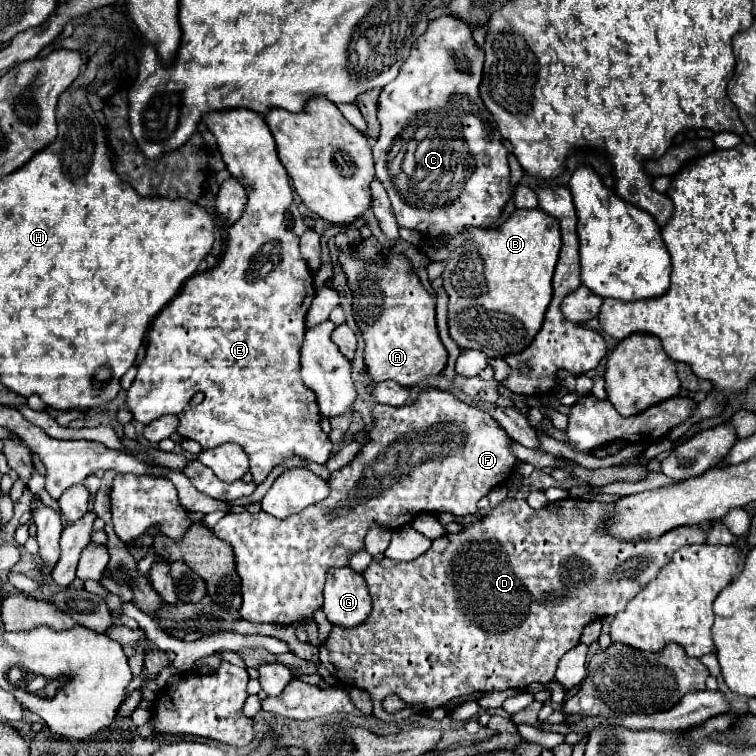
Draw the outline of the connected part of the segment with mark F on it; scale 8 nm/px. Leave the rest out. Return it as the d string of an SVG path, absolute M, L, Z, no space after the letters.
M427 386L419 392L417 400L411 404L403 404L403 406L381 406L375 404L371 410L371 418L373 418L373 428L367 432L365 442L359 450L359 454L343 468L339 468L337 472L331 472L327 484L329 484L329 496L309 508L305 508L305 512L299 512L291 518L285 520L277 520L275 516L269 516L267 512L227 512L215 526L213 526L213 534L225 542L229 542L233 546L235 552L235 560L237 560L237 572L241 576L241 596L243 596L243 606L241 606L241 616L249 622L279 622L279 624L295 624L299 622L303 616L311 616L319 606L323 606L323 584L325 584L325 572L327 568L333 566L347 566L347 556L361 550L363 548L363 538L365 534L373 528L373 526L381 526L381 528L389 528L395 530L403 524L409 524L415 516L423 514L423 512L431 512L431 514L441 514L441 512L451 512L455 516L471 516L477 512L477 502L487 496L487 492L491 488L495 488L495 484L503 484L503 476L509 478L511 472L515 470L519 458L513 454L511 450L511 440L509 434L483 410L461 402L459 398L455 398L451 392L435 388L435 386Z

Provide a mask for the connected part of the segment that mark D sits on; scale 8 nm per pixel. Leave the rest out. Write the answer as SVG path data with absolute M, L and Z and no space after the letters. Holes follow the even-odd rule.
M565 498L559 502L551 502L541 510L533 510L525 500L505 500L505 504L491 508L487 516L481 516L477 522L463 526L461 532L445 534L445 536L433 540L429 552L421 554L417 560L409 560L409 562L395 562L389 558L383 558L381 562L373 560L369 564L369 568L363 572L369 592L371 592L371 598L373 598L373 610L371 610L369 618L353 628L333 626L325 644L319 646L319 662L341 684L369 692L371 700L373 700L373 716L381 722L407 720L407 718L415 716L417 712L429 712L437 706L445 706L451 698L457 698L457 696L489 694L489 692L507 690L507 688L525 688L533 682L541 682L541 684L553 682L555 668L557 668L561 656L579 644L581 632L589 622L599 620L603 616L615 616L617 612L621 612L627 606L627 602L633 600L635 594L639 590L643 590L657 576L659 568L671 560L675 550L679 550L681 546L687 546L687 544L703 544L705 542L703 526L679 526L679 528L665 532L663 536L659 536L655 540L651 540L651 538L643 538L643 540L615 538L609 532L605 532L607 520L611 520L613 510L615 510L615 504L601 504L601 502L593 502L593 500L581 500L581 498ZM387 694L399 694L407 706L399 714L387 714L381 708L381 702Z

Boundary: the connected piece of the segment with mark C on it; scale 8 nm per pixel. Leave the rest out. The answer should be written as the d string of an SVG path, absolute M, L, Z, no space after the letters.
M441 16L433 20L425 36L413 44L399 76L381 90L377 112L381 134L373 146L375 176L387 188L399 226L419 230L425 238L457 234L467 226L491 226L499 220L509 200L507 150L495 120L479 98L481 74L483 52L473 40L471 28L461 24L457 16Z

